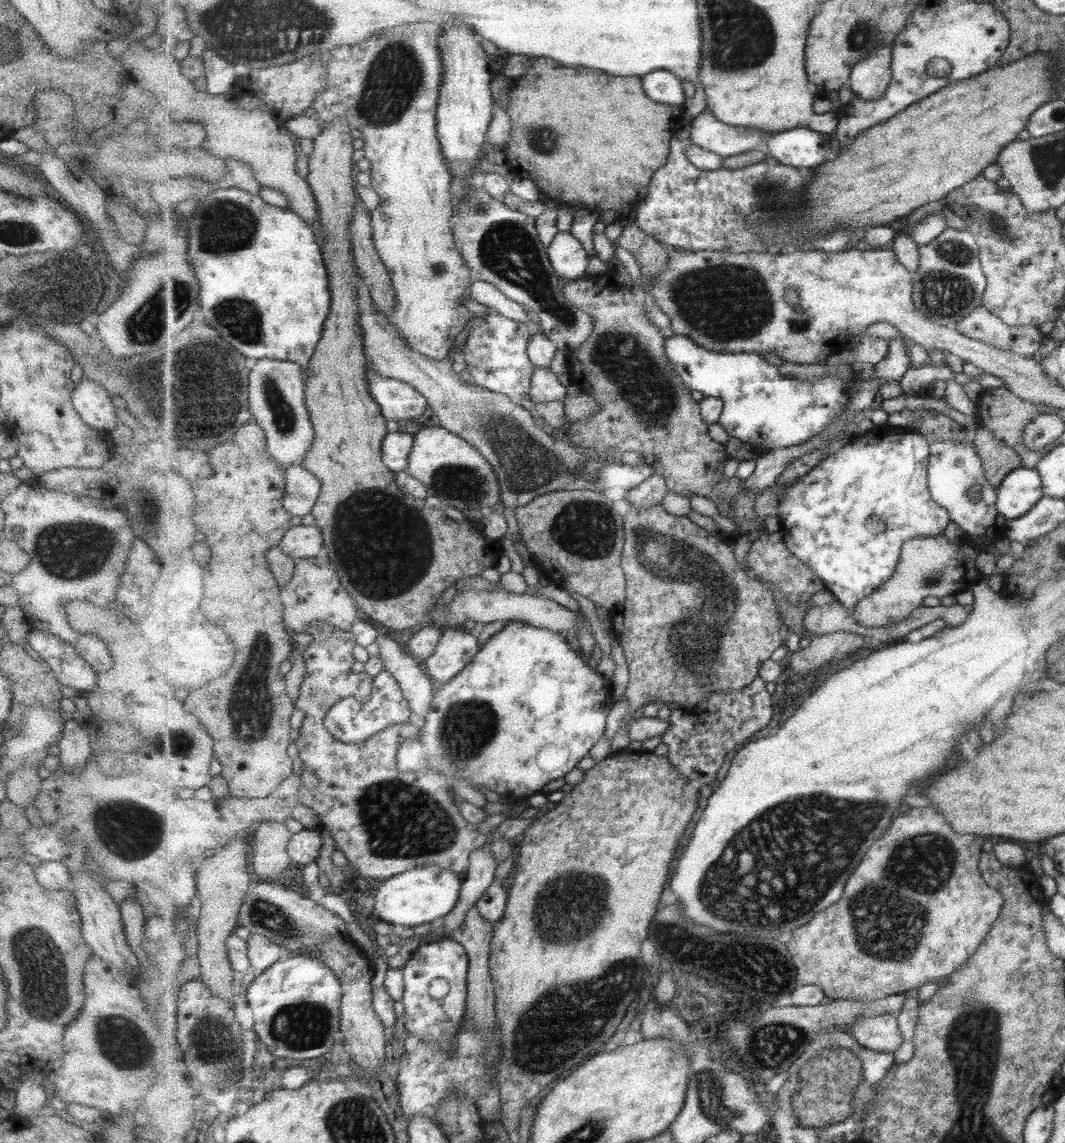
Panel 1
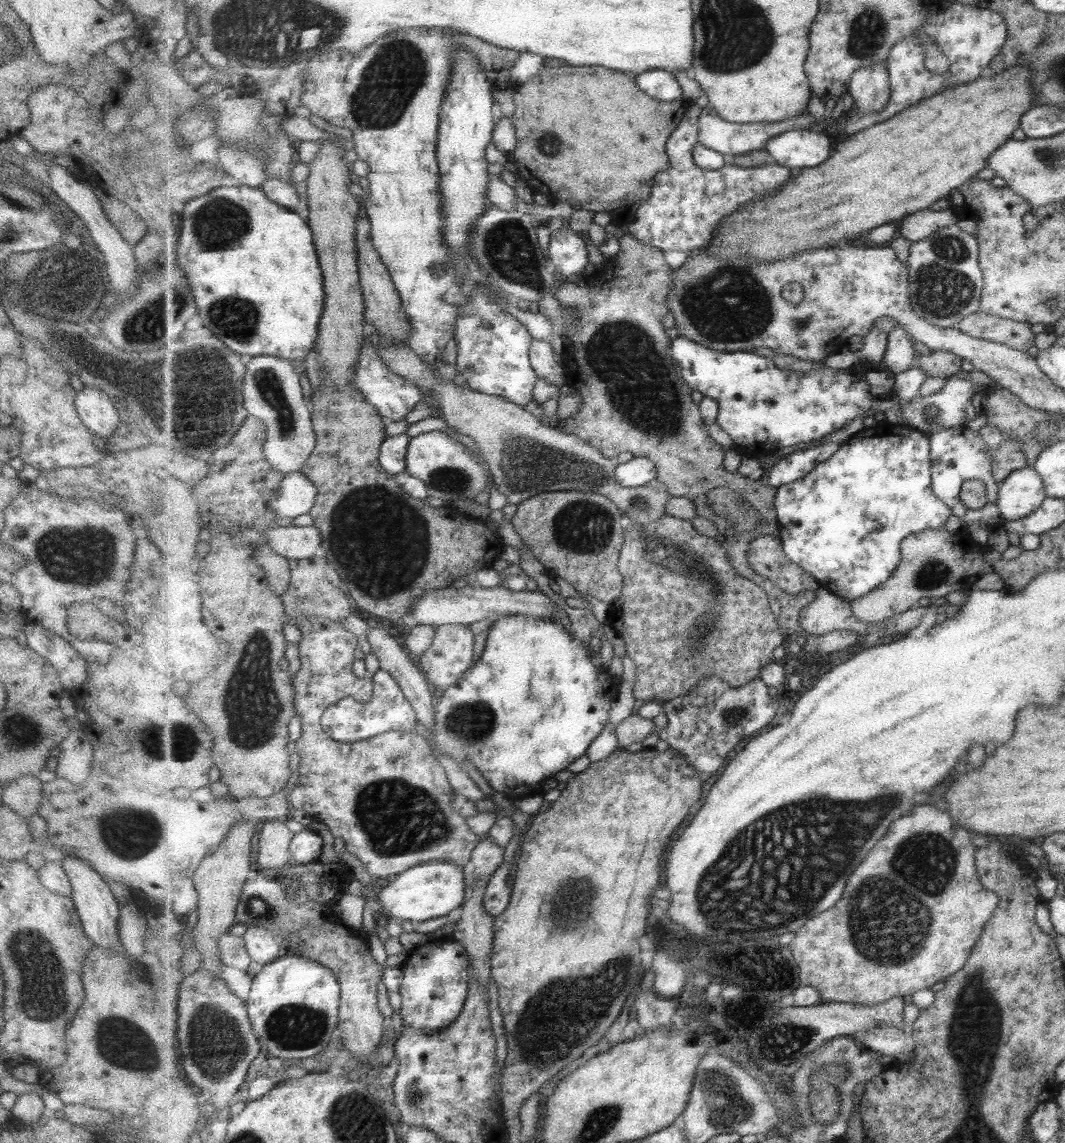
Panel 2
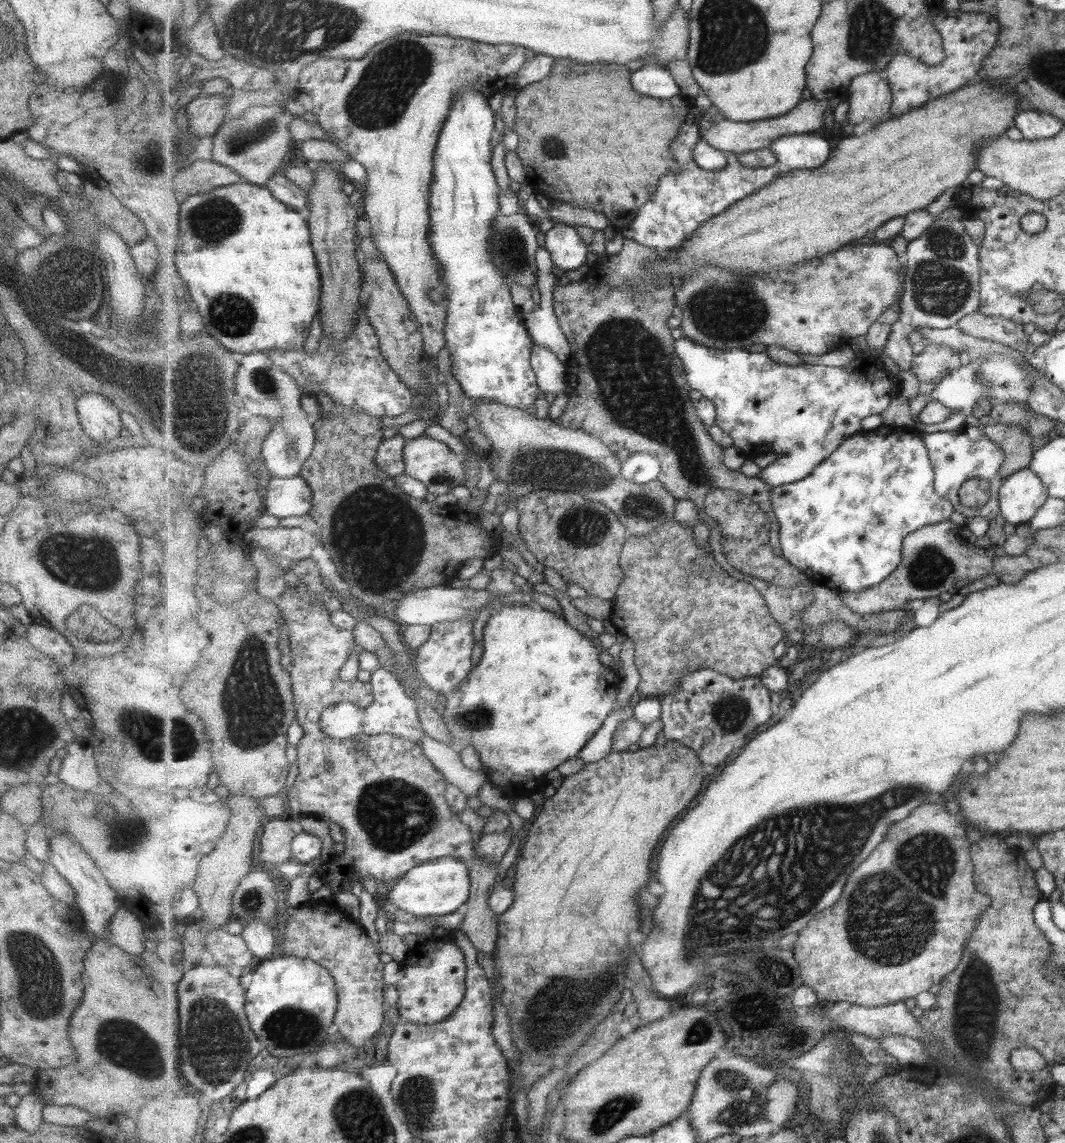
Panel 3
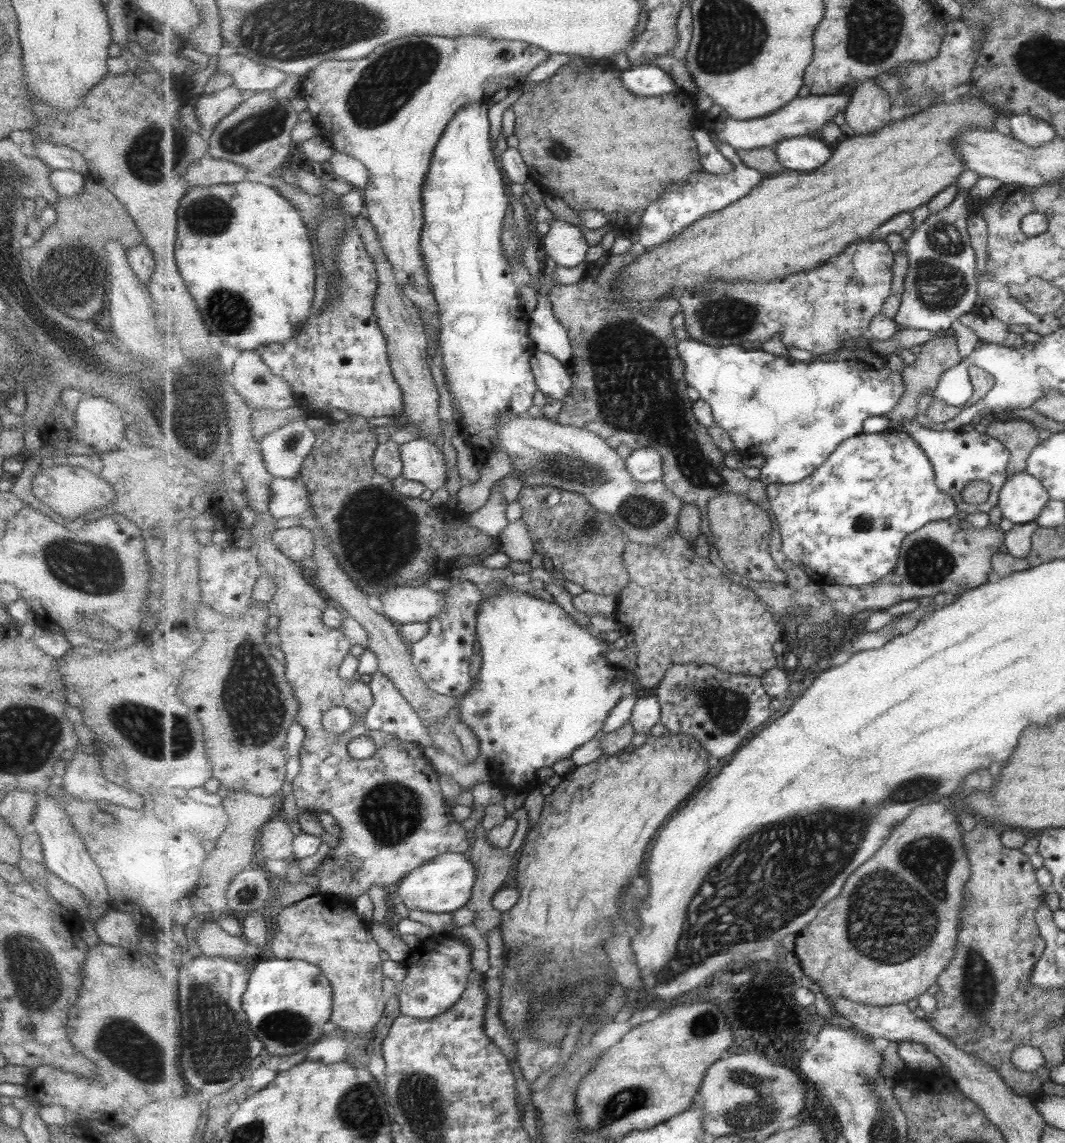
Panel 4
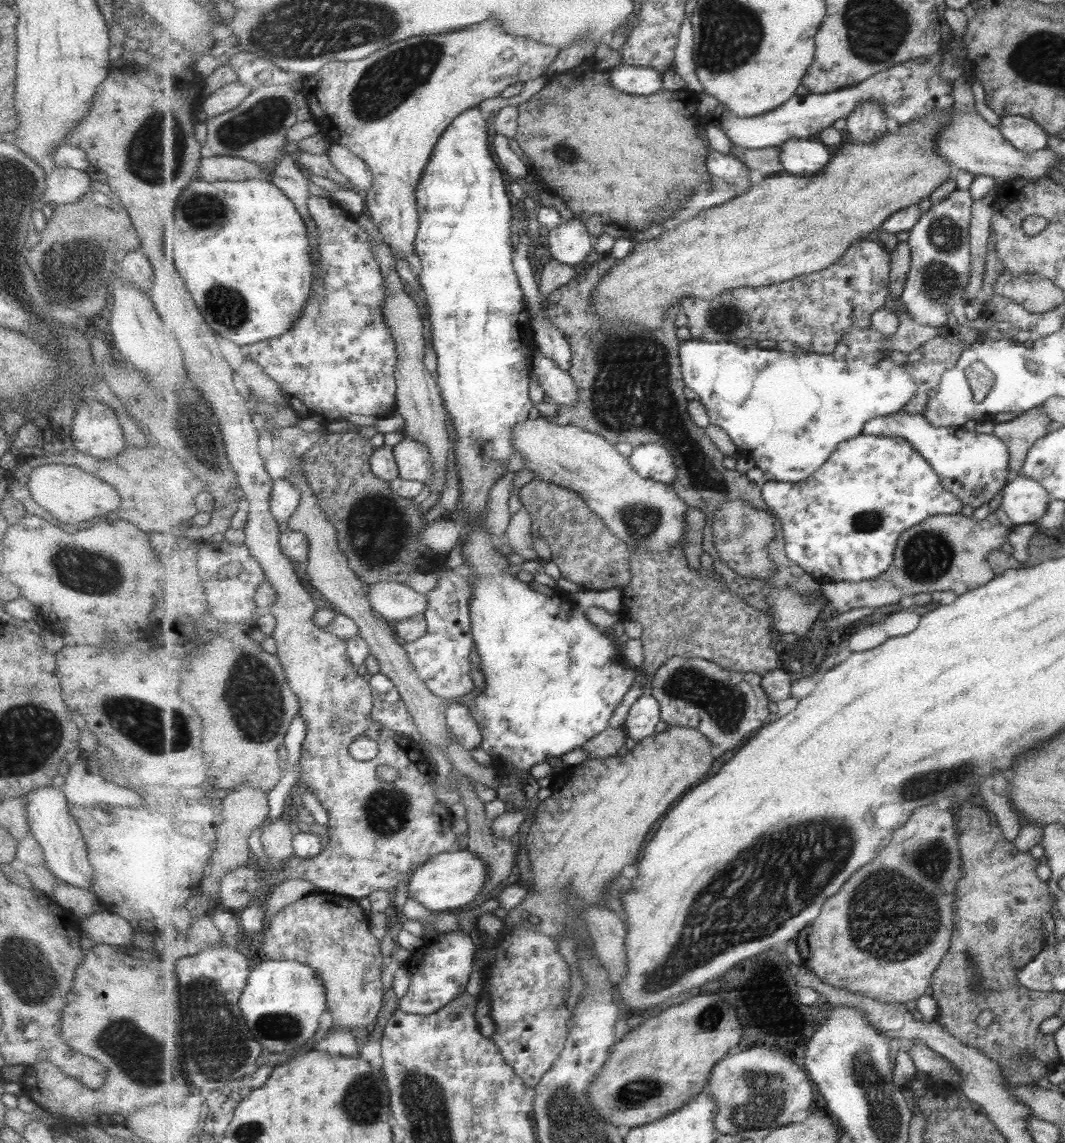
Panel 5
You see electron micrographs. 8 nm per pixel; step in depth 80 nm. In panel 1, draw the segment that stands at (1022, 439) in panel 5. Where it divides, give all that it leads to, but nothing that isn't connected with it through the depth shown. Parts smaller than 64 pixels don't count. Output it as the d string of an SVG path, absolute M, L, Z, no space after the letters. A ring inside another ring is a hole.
M978 428L974 433L971 444L981 460L985 482L996 489L1008 472L1021 467L1021 460L1013 448L995 440L989 430Z

